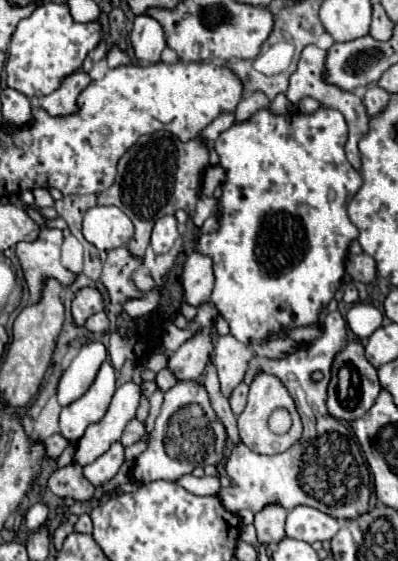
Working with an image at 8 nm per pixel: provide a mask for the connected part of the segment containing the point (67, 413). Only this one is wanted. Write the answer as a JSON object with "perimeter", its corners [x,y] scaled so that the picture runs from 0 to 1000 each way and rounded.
{"perimeter":[[[264,642],[229,692],[198,713],[153,731],[148,763],[173,788],[193,788],[224,756],[249,752],[264,742],[274,717],[289,702],[289,677],[289,660],[279,645]]]}

